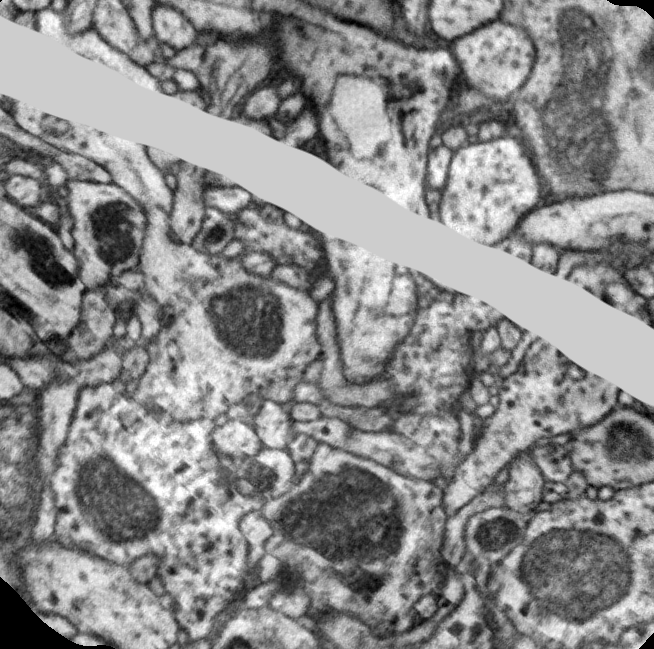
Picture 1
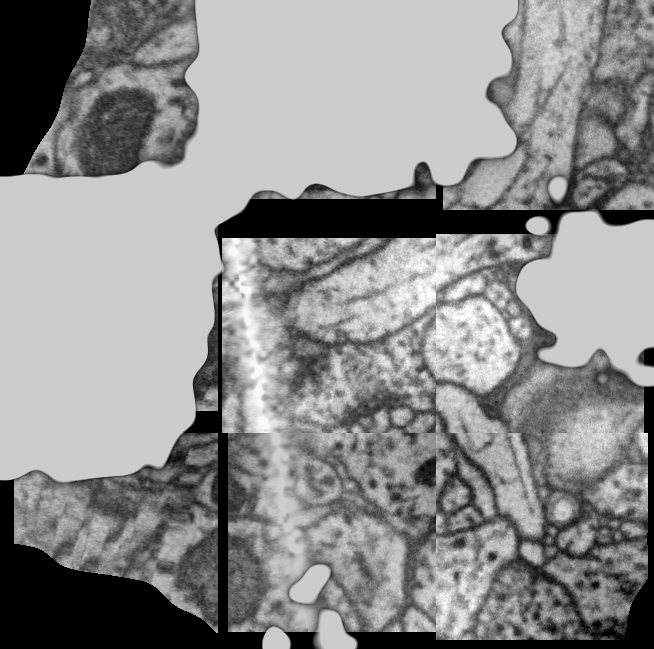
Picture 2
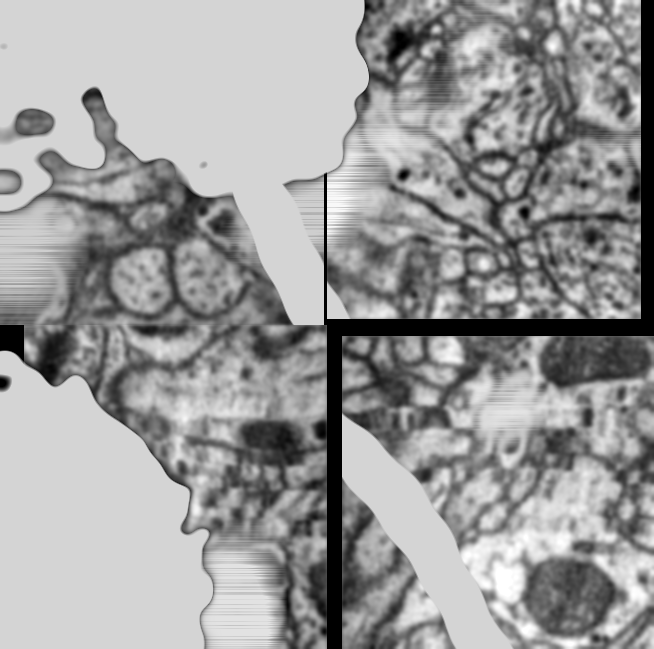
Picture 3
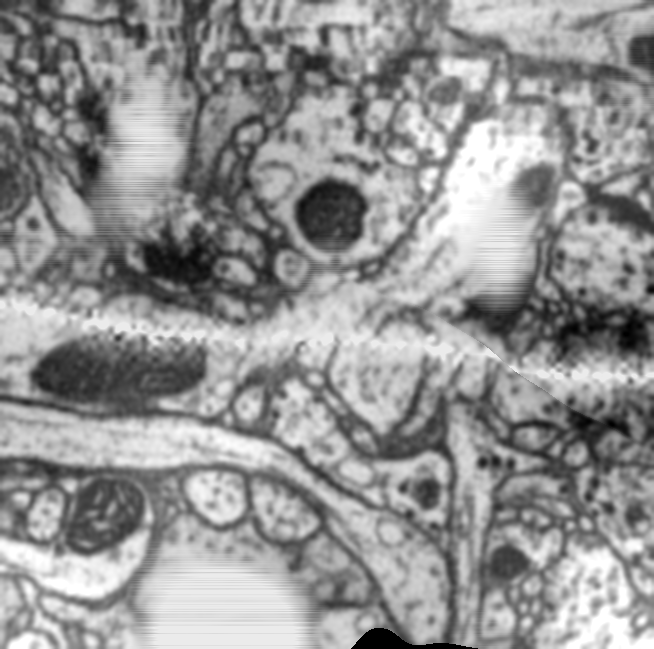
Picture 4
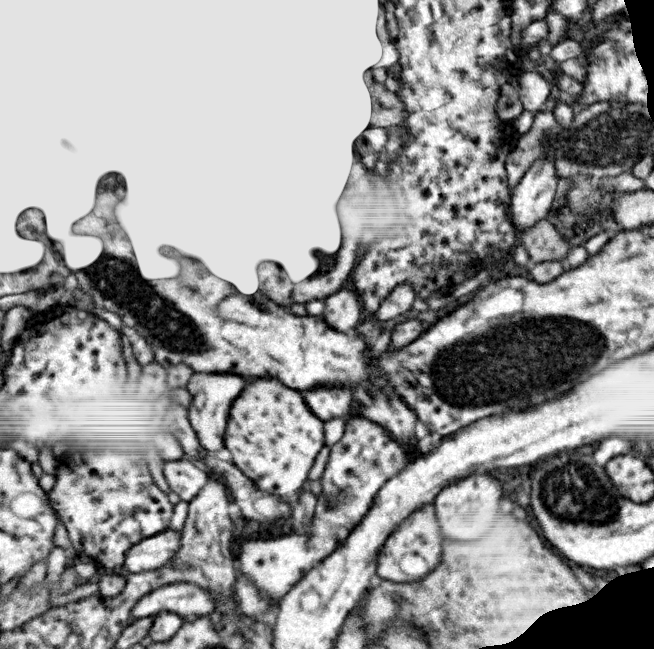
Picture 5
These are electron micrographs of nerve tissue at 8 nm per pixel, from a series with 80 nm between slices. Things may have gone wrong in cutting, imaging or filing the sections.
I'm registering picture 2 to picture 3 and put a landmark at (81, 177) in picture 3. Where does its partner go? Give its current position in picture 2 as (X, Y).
(558, 120)

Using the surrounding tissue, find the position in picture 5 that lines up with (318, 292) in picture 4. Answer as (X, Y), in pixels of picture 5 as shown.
(329, 337)

